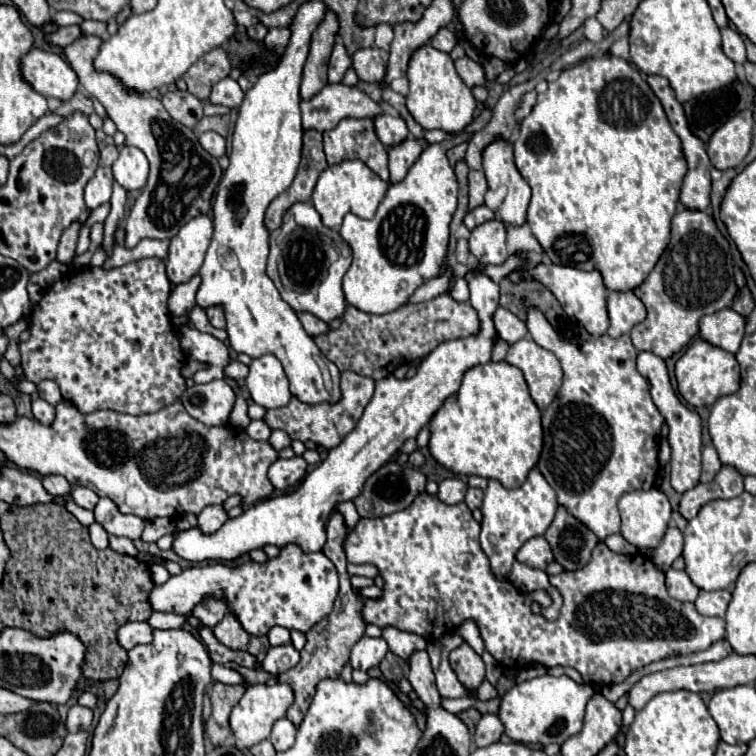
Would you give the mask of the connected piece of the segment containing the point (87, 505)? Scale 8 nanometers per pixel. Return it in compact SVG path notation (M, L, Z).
M74 487L72 489L72 497L84 509L94 509L94 505L98 503L98 495L88 487Z

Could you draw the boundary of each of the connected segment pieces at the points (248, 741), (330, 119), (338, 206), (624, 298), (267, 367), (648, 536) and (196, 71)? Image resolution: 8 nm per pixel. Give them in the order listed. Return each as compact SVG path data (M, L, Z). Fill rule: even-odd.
M276 683L276 685L250 685L244 693L244 697L238 701L238 705L232 709L230 715L230 727L234 731L234 739L236 739L236 747L238 749L248 749L264 739L268 739L272 725L286 717L288 707L294 701L294 693L292 687L288 683Z
M328 83L312 99L300 103L302 127L316 129L320 133L334 129L346 117L376 117L380 107L364 91L348 87L344 83Z
M342 161L338 165L328 167L318 177L318 183L312 193L312 205L320 213L326 227L338 229L342 225L344 215L350 211L354 211L354 215L362 219L372 219L386 189L388 189L388 183L384 183L376 173L372 173L372 169L368 169L362 161Z
M610 291L608 293L608 315L610 315L610 337L628 333L634 325L644 321L644 303L632 291Z
M270 353L252 359L250 373L246 377L246 387L250 391L252 401L266 409L284 407L292 397L284 369L280 361L276 361L276 357L272 357Z
M660 489L626 493L618 501L618 509L622 515L620 533L628 543L648 549L660 545L672 517L668 497Z
M216 47L210 49L208 53L204 53L186 73L184 73L184 81L188 85L188 91L200 99L200 101L208 101L212 85L216 85L218 81L222 81L224 77L230 75L230 59L224 47Z

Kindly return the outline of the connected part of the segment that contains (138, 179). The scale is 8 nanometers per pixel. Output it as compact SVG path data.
M122 147L120 157L112 165L112 171L114 171L114 179L126 191L142 189L148 179L148 159L136 147Z

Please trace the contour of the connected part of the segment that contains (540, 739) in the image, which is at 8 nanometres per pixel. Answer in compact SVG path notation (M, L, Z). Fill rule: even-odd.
M536 677L518 683L500 697L498 717L504 725L504 733L518 743L526 745L562 745L568 737L582 729L584 709L588 699L594 695L590 685L578 685L570 677Z

